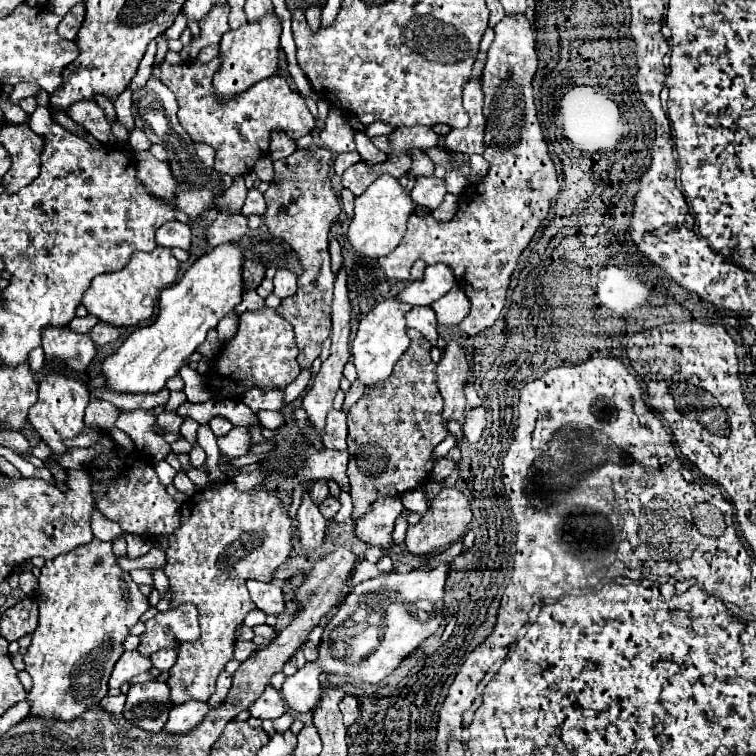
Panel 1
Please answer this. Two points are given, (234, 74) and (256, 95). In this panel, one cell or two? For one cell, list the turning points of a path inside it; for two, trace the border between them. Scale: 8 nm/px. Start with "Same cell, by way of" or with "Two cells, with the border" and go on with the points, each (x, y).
Two cells, with the border (218, 57), (218, 70), (214, 73), (212, 85), (214, 97), (217, 97), (219, 102), (228, 102), (257, 84), (257, 82), (276, 75)

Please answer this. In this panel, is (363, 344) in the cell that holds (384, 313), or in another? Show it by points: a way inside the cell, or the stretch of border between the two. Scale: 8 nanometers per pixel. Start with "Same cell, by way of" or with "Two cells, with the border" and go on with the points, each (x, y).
Same cell, by way of (374, 326), (370, 345)

